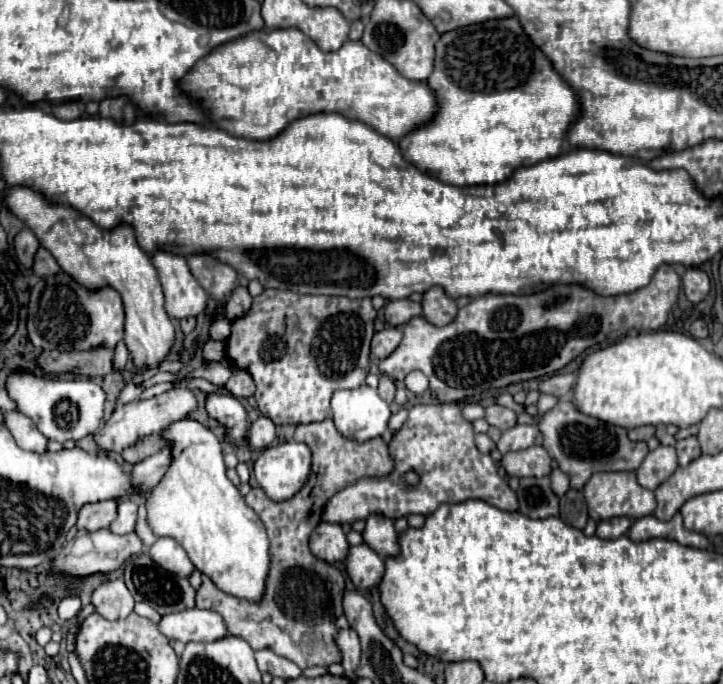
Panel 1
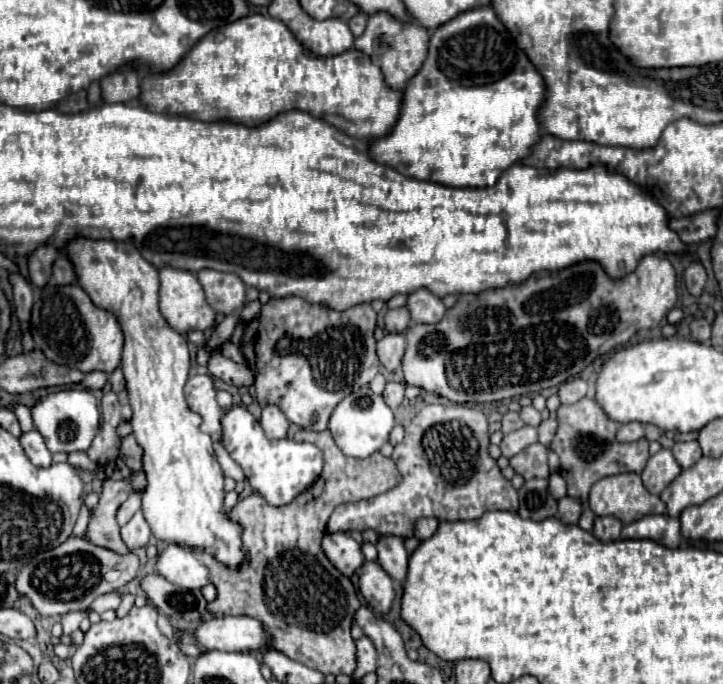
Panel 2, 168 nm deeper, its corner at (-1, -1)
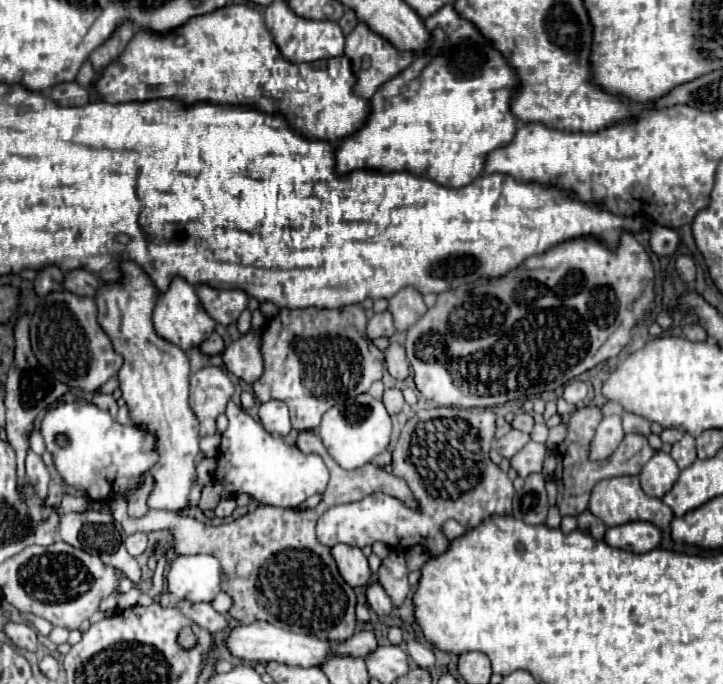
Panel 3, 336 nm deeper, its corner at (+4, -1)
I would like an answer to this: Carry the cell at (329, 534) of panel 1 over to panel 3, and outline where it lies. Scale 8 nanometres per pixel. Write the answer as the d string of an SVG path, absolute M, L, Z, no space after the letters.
M334 545L330 551L332 551L332 557L338 565L342 579L350 587L364 587L364 585L370 583L372 573L370 573L370 567L368 567L368 559L360 551L360 547Z

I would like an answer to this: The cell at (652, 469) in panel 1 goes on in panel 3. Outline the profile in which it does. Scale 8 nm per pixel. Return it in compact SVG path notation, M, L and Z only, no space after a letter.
M656 451L654 457L640 471L642 491L650 497L660 499L666 491L672 489L674 481L678 479L678 473L680 473L680 469L668 453Z

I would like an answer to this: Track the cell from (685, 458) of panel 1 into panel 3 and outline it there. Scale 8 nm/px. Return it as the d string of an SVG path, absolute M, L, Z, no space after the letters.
M686 433L678 443L672 445L670 455L678 463L680 469L686 469L688 465L692 465L696 461L696 441L694 441L694 437Z

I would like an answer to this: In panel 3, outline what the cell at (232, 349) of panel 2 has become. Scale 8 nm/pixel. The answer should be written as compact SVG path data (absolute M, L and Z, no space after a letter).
M256 311L256 331L242 335L238 341L228 345L222 355L224 367L232 375L242 379L244 383L254 383L262 375L262 357L260 357L260 347L258 347L260 335L258 333L264 323L266 323L264 315Z

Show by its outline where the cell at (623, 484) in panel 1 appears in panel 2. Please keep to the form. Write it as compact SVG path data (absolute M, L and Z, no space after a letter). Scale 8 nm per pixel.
M619 473L619 475L611 475L611 477L605 477L601 481L597 481L593 487L591 487L591 495L589 495L589 507L593 509L595 515L603 517L603 515L611 515L615 519L619 519L623 525L631 523L631 521L637 521L645 515L661 515L667 511L665 503L657 497L657 495L651 495L643 483L641 483L641 477L637 473Z

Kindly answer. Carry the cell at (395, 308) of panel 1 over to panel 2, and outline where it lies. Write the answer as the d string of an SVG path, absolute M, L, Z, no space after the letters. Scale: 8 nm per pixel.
M399 307L399 309L389 309L385 313L385 329L389 333L403 333L409 327L409 313L407 307Z

